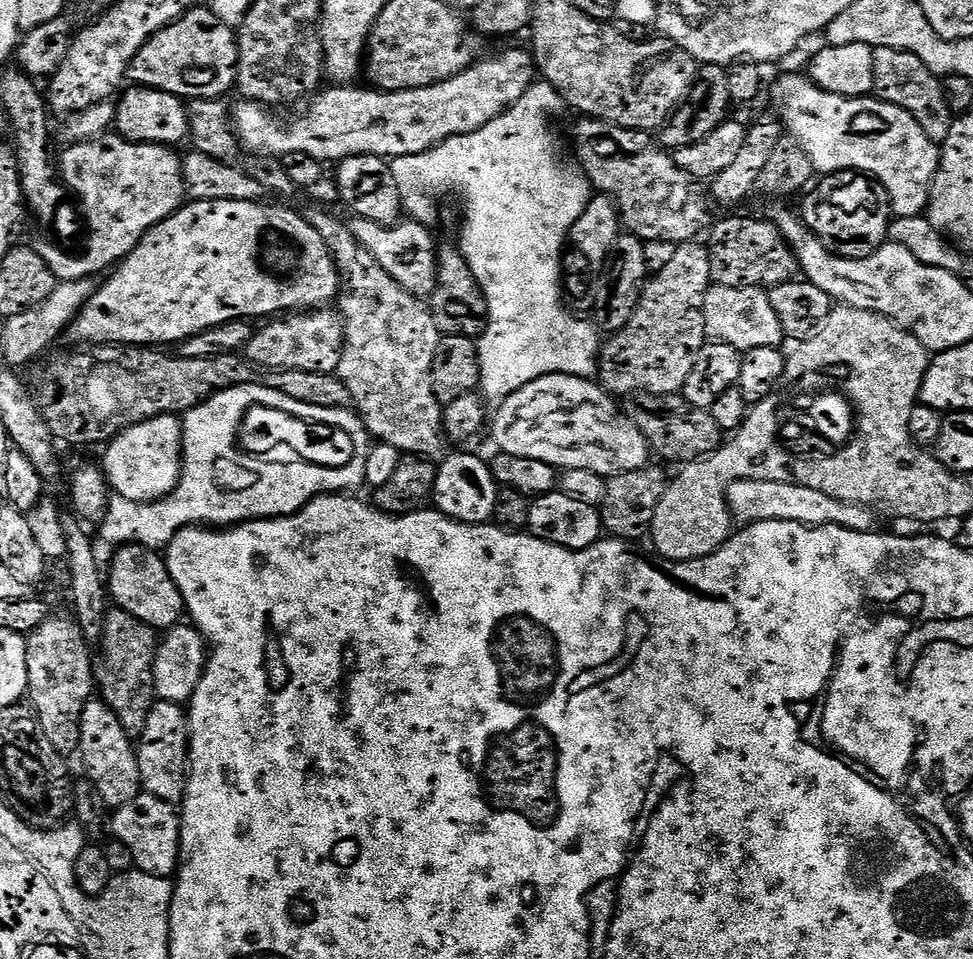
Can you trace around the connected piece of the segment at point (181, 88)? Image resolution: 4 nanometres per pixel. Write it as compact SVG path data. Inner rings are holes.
M199 6L190 9L183 16L180 16L179 19L175 20L172 24L163 28L159 31L158 34L154 35L144 44L142 50L131 60L131 65L128 68L127 79L134 83L137 87L146 87L152 89L162 90L164 93L174 94L183 100L200 100L208 99L213 101L215 99L221 99L226 96L226 92L230 89L232 90L235 87L235 82L237 78L237 33L235 29L229 27L228 24L222 22L215 14L213 14L211 7L208 6Z

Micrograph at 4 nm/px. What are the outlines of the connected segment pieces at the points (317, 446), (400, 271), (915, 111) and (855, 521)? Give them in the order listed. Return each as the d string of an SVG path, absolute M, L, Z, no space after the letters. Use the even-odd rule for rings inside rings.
M252 402L246 404L242 410L242 420L240 424L244 424L244 436L251 442L254 450L268 450L270 446L274 446L274 452L280 456L290 456L292 452L300 452L302 456L316 460L318 468L326 468L326 470L336 470L340 466L346 466L350 462L352 456L356 456L356 447L354 446L354 438L352 435L356 430L349 424L342 422L329 422L327 420L316 419L315 415L302 415L300 420L292 420L287 408L270 408L270 406L262 406L262 402ZM276 438L280 442L280 446L276 446Z
M353 217L348 225L355 240L399 285L412 296L431 297L433 289L436 288L438 246L434 244L431 229L427 225L413 220L384 225L360 217Z
M874 48L874 86L872 91L877 100L906 110L926 130L931 140L942 142L950 134L954 113L944 97L941 77L934 73L914 54L893 48Z
M757 480L734 482L728 487L728 509L732 511L733 521L744 526L777 520L778 522L798 522L814 528L833 524L855 532L871 532L874 528L873 509L866 507L865 504L842 502L838 498L830 498L830 494L810 490L810 486L798 486L786 482L758 482Z

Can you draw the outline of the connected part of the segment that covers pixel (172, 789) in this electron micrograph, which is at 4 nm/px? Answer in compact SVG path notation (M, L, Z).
M157 699L146 718L146 730L136 748L140 783L149 796L157 796L176 806L183 801L188 785L188 713L185 705Z

